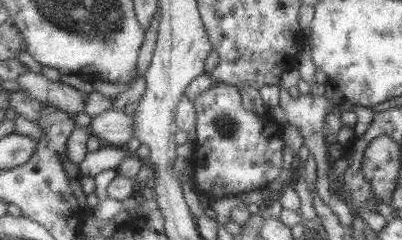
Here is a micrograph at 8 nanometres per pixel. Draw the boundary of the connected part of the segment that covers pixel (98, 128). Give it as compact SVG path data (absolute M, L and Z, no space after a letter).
M123 109L107 110L90 122L90 133L117 148L124 148L135 138L135 116L127 116Z

